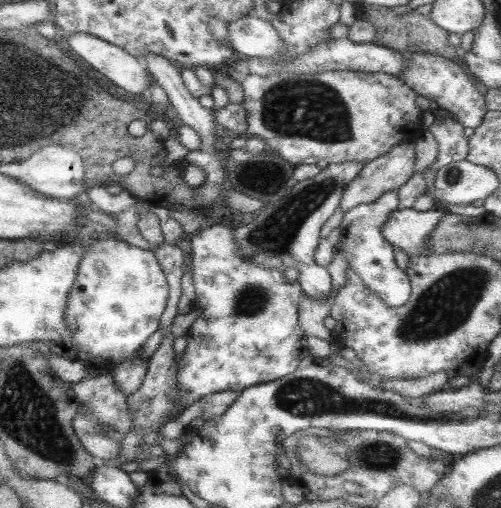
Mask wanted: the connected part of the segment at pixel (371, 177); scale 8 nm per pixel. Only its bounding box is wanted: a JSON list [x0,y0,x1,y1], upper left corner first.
[338,143,415,213]

